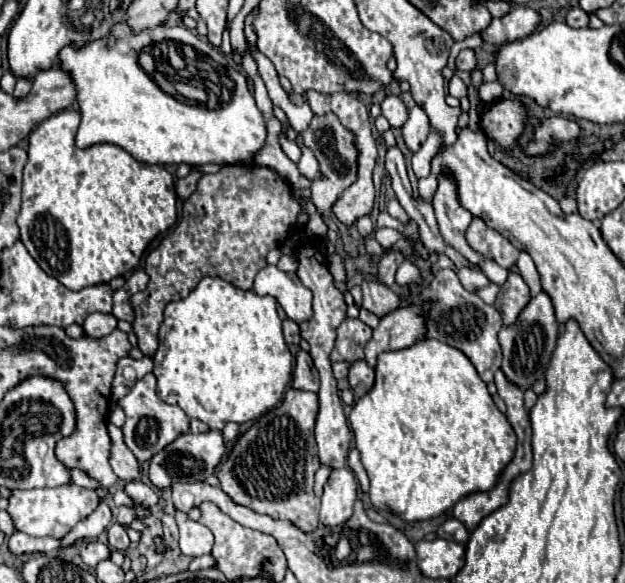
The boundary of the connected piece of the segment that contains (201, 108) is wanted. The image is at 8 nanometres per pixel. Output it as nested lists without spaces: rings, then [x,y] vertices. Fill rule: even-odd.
[[[123,22],[115,24],[115,28],[109,32],[107,38],[91,42],[89,46],[75,50],[71,46],[63,48],[61,54],[61,68],[71,74],[75,88],[77,88],[77,102],[79,102],[79,112],[81,112],[81,124],[75,136],[75,144],[79,148],[89,148],[93,144],[109,142],[117,144],[123,150],[127,150],[135,160],[143,164],[189,164],[189,166],[201,166],[201,164],[219,164],[219,166],[233,166],[237,162],[247,162],[255,158],[261,148],[265,146],[267,140],[267,126],[261,110],[255,104],[255,98],[247,86],[247,76],[239,72],[231,62],[217,50],[209,46],[209,42],[199,40],[199,36],[183,26],[159,26],[141,34],[133,34]],[[155,42],[179,42],[179,44],[189,44],[195,48],[197,54],[207,56],[215,62],[215,86],[203,84],[203,90],[207,92],[207,100],[177,100],[171,94],[163,92],[159,84],[139,66],[139,54],[143,52],[145,46],[155,44]]]

